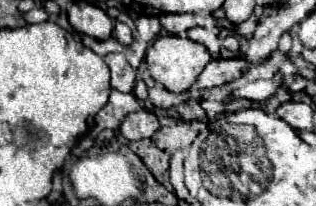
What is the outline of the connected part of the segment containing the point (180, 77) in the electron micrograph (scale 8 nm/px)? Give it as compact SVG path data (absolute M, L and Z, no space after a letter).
M158 35L146 47L146 65L148 65L150 77L172 93L182 93L182 91L190 89L190 85L194 83L194 79L198 77L198 73L204 69L204 65L210 59L212 57L204 45L194 43L182 35Z

